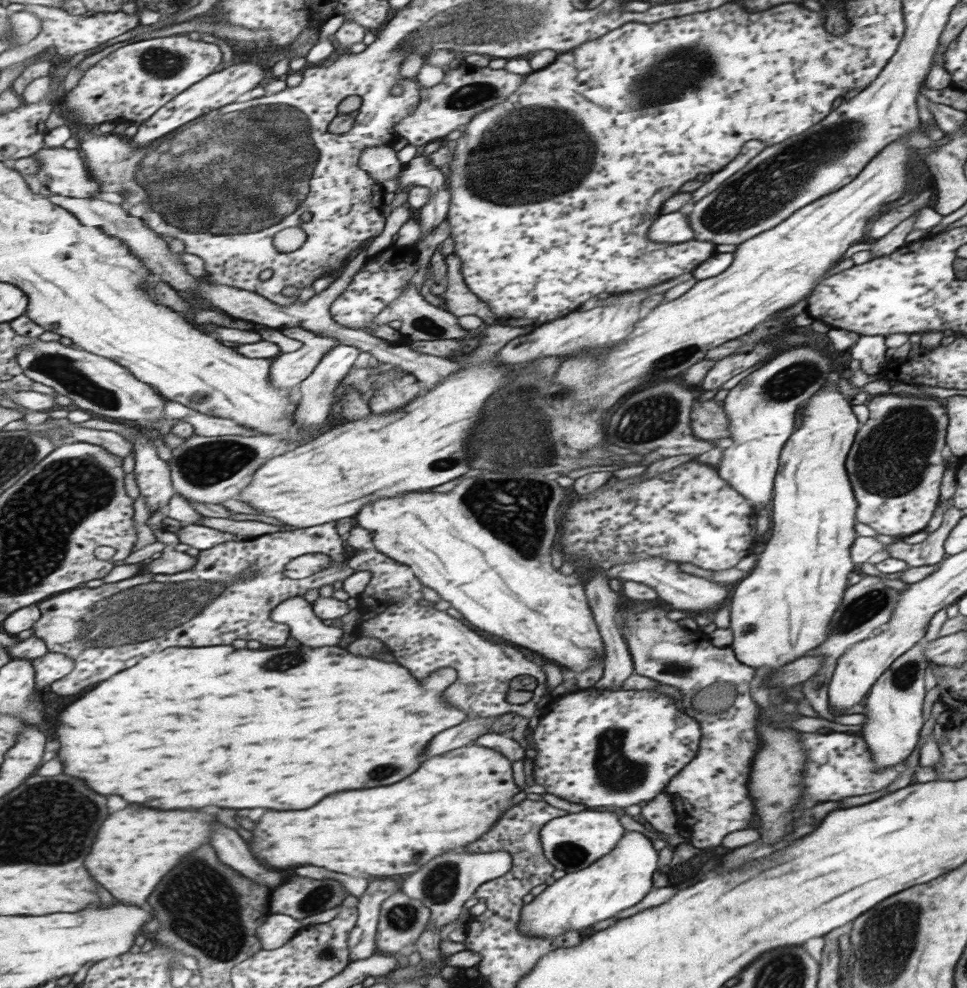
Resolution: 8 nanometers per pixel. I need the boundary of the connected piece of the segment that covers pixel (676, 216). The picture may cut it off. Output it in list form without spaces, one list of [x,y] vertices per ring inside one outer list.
[[[679,210],[662,214],[651,224],[651,229],[647,234],[648,239],[653,242],[671,244],[679,244],[694,238],[686,214]]]

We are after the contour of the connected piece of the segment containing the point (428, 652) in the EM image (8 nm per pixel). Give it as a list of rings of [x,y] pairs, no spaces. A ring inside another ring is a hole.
[[[376,548],[358,550],[348,561],[355,571],[368,570],[372,573],[368,585],[356,600],[361,610],[379,611],[378,615],[358,623],[361,636],[383,640],[397,656],[397,662],[405,664],[405,668],[409,668],[413,676],[421,676],[421,680],[441,668],[456,668],[458,679],[445,696],[449,696],[451,704],[457,704],[457,708],[468,713],[467,720],[500,716],[506,712],[529,719],[538,712],[535,704],[549,690],[547,676],[537,663],[523,656],[510,642],[491,642],[469,630],[470,625],[451,610],[438,611],[432,605],[420,606],[424,584],[410,566],[389,558]],[[515,676],[532,676],[535,679],[536,686],[527,703],[514,705],[505,701],[509,681]]]

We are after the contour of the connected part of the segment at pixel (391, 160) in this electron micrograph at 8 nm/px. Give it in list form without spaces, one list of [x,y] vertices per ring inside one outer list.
[[[377,144],[363,151],[360,167],[379,183],[398,180],[404,171],[398,152],[389,144]]]

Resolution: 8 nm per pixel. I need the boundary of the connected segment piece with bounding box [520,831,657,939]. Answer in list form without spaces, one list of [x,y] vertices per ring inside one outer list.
[[[626,831],[615,850],[601,856],[596,863],[587,866],[587,869],[566,873],[563,878],[554,880],[541,894],[531,897],[529,905],[523,906],[520,912],[521,933],[530,937],[557,938],[563,936],[565,931],[579,934],[581,930],[591,928],[595,922],[601,922],[605,918],[613,918],[618,912],[634,906],[647,895],[651,889],[651,876],[653,876],[655,868],[657,868],[657,852],[653,850],[651,842],[639,832]]]

